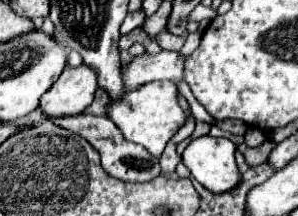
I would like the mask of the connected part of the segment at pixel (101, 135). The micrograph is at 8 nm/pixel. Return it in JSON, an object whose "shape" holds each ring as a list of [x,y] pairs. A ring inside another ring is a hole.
{"shape":[[[77,114],[77,116],[67,116],[67,118],[59,118],[53,120],[55,124],[83,136],[99,154],[101,154],[101,166],[107,174],[119,178],[119,180],[127,180],[127,182],[149,182],[155,176],[161,174],[161,166],[159,166],[159,158],[153,158],[149,152],[145,152],[145,148],[127,142],[123,138],[123,134],[119,132],[119,128],[109,120],[109,118],[99,118],[93,114]]]}

